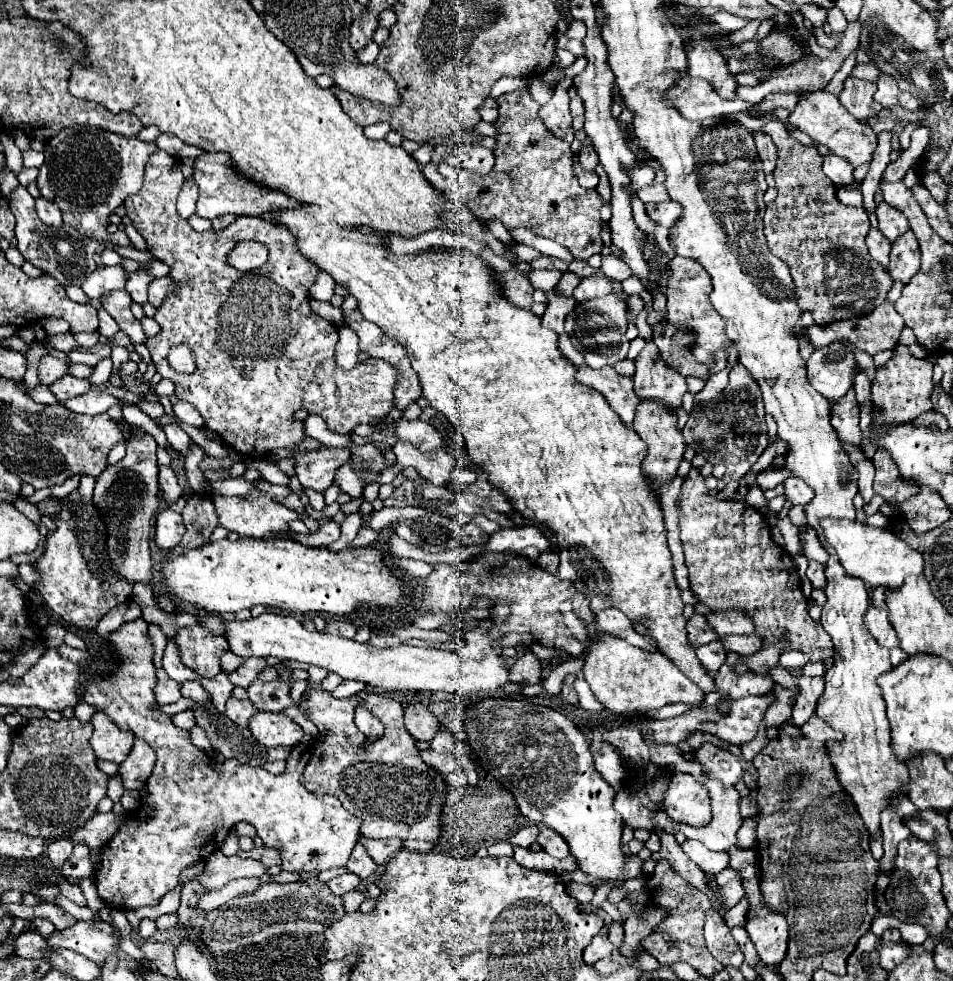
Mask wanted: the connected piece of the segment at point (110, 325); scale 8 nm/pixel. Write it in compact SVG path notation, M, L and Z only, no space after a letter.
M100 308L98 310L98 318L100 318L100 328L98 328L98 332L102 334L102 336L106 336L106 338L112 338L120 328L118 328L118 324L116 324L116 320L104 310L104 308Z

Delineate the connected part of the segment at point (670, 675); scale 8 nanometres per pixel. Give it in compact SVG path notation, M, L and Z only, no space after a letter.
M600 634L598 642L588 646L586 664L582 668L586 682L590 684L596 700L616 714L648 714L650 710L660 710L668 704L688 704L700 706L704 702L704 692L684 676L678 666L662 652L646 652L630 646L626 640Z

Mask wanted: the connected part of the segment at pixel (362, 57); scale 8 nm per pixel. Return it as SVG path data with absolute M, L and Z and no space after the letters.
M370 42L364 50L360 50L360 52L358 52L358 60L360 60L360 62L364 62L364 64L370 64L370 62L374 62L374 60L376 60L378 52L380 52L380 46L378 46L376 42Z

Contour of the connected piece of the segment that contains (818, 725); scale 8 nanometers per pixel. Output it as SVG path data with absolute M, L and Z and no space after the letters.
M816 714L810 716L810 720L800 728L800 732L806 740L820 740L820 742L826 742L826 738L842 736L842 734L834 734L834 730L830 730L830 726L826 726L826 722L822 722Z

